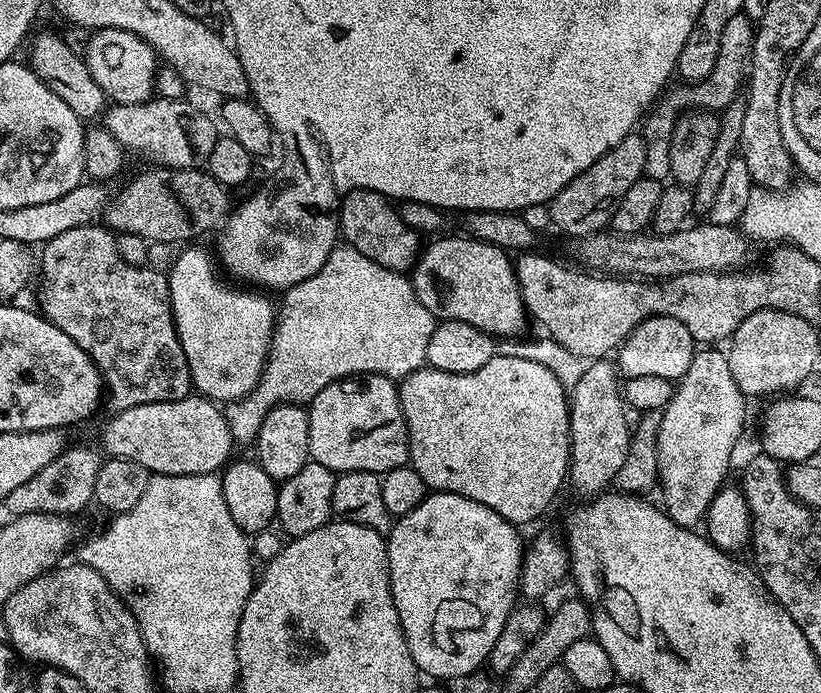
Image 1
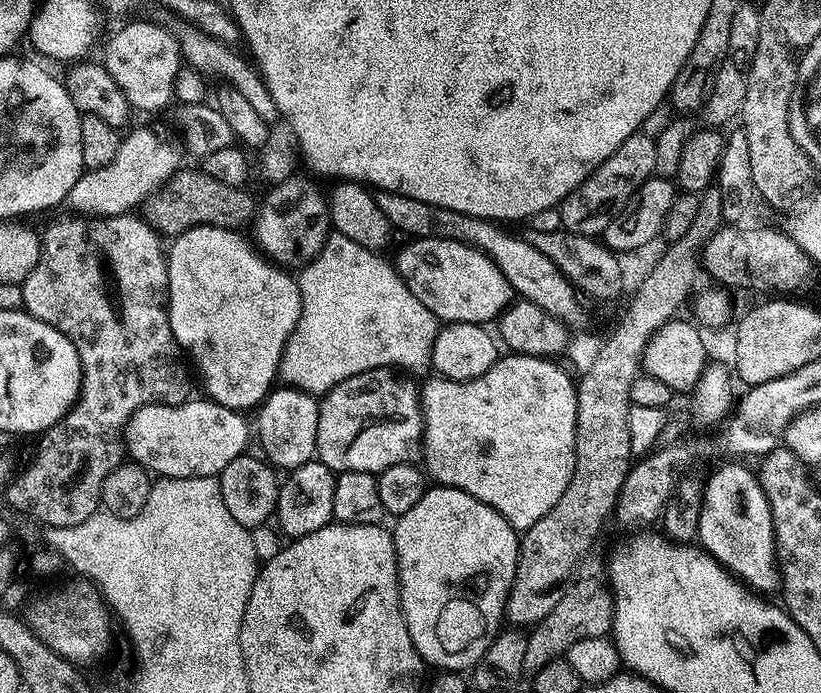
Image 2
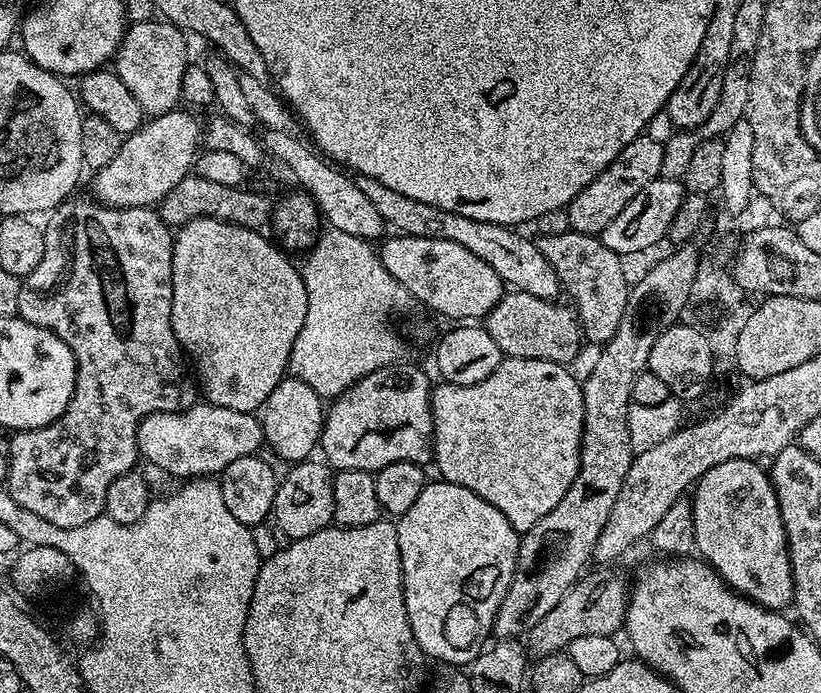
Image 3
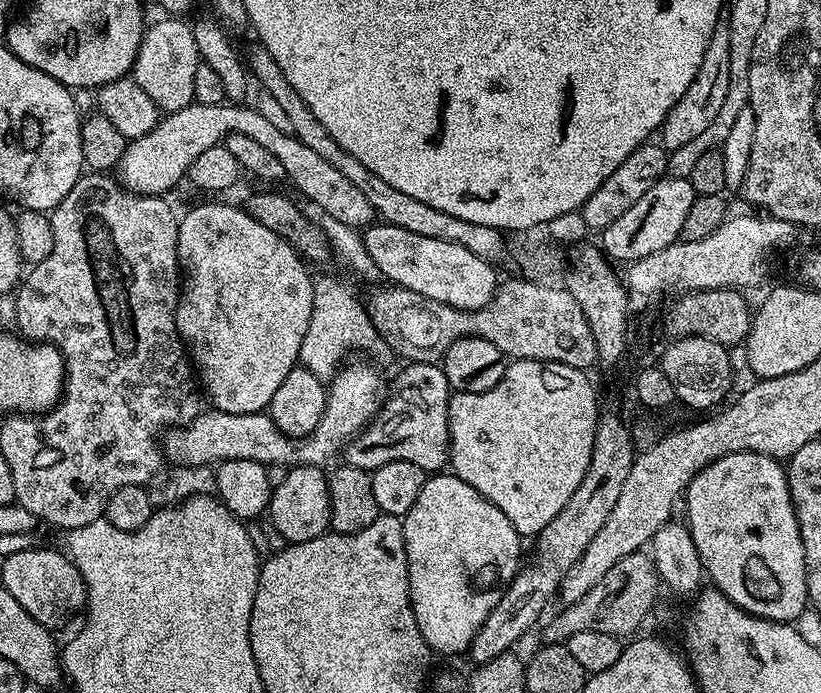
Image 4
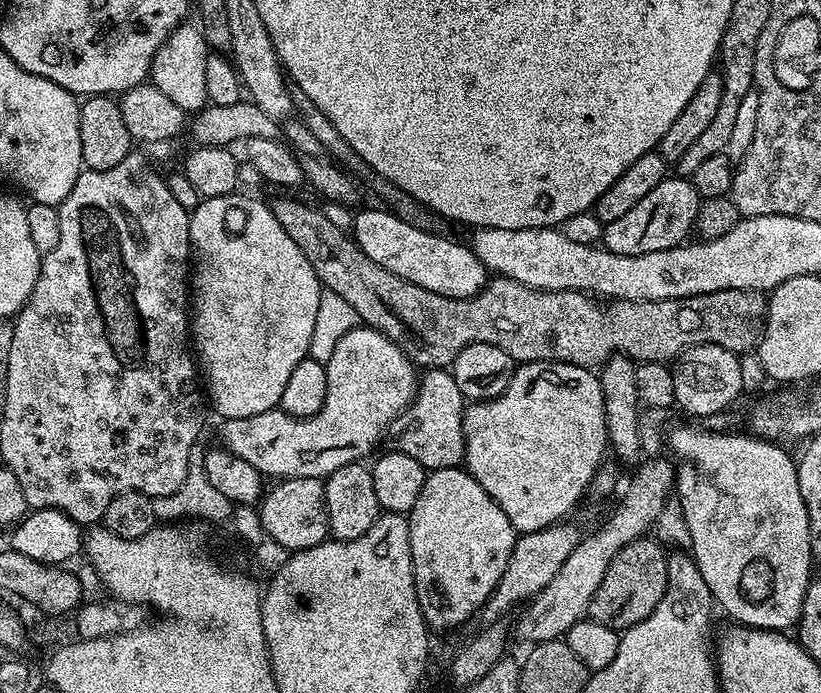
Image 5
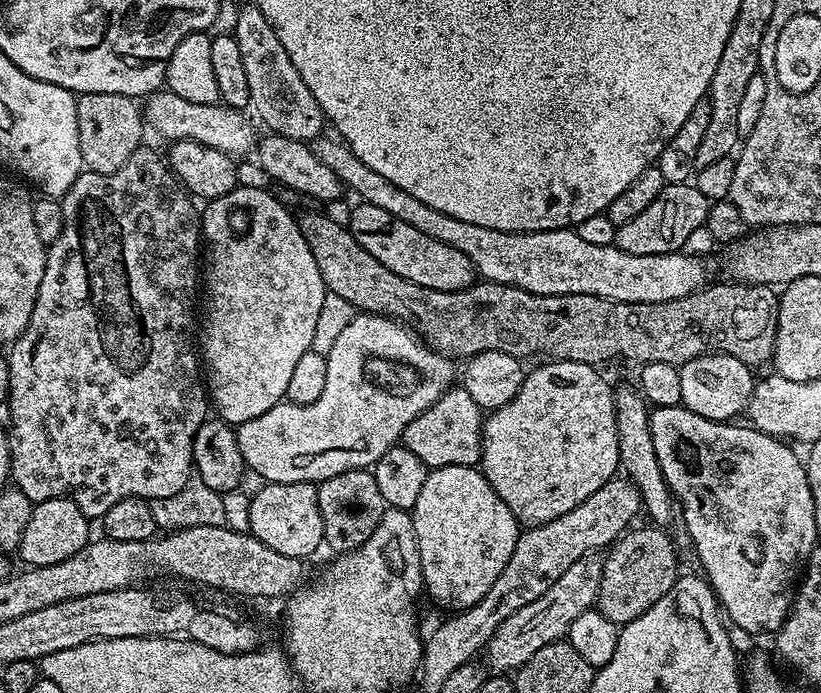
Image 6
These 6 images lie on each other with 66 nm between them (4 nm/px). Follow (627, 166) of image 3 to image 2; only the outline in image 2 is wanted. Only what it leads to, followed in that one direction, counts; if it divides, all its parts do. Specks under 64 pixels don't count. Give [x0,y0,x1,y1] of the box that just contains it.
[558,130,656,238]

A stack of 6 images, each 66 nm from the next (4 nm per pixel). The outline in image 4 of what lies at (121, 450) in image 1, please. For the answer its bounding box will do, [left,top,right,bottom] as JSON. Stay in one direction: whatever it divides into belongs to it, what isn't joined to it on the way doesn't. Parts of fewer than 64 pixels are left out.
[162,360,385,466]

